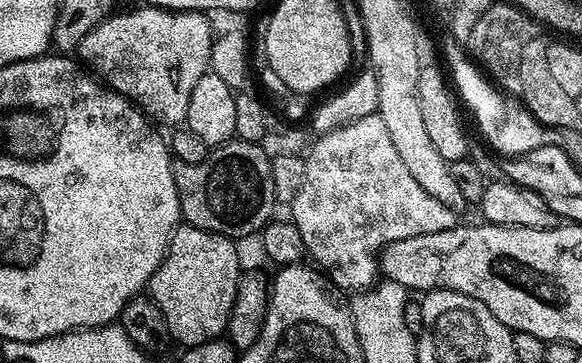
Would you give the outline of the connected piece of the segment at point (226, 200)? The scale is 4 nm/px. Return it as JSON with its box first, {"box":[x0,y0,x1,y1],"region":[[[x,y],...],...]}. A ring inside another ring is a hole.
{"box":[172,138,278,241],"region":[[[231,138],[227,143],[221,143],[219,147],[209,150],[208,158],[202,160],[201,163],[181,163],[177,162],[172,168],[174,173],[174,181],[176,182],[176,188],[178,189],[178,197],[180,198],[180,214],[183,222],[190,227],[197,227],[198,229],[206,229],[207,231],[213,231],[219,235],[224,235],[226,238],[233,241],[241,241],[247,235],[255,236],[257,233],[263,231],[264,226],[269,223],[273,218],[274,212],[272,210],[278,207],[276,198],[274,197],[274,177],[270,177],[270,169],[272,168],[272,160],[269,152],[264,152],[265,148],[258,143],[248,143],[245,139]]]}

